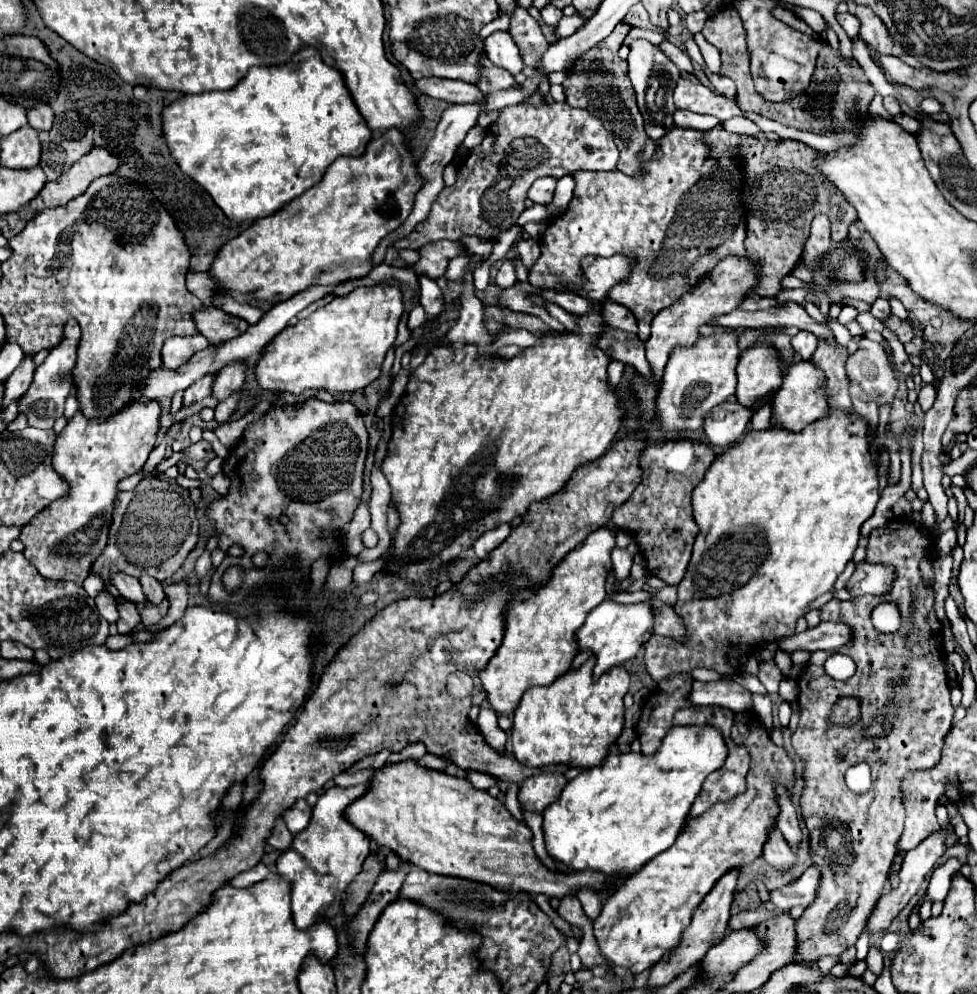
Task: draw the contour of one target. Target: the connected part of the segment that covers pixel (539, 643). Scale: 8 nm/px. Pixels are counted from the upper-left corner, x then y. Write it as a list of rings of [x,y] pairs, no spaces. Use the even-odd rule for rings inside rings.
[[[609,528],[595,530],[593,534],[589,534],[585,538],[585,542],[581,546],[577,546],[573,552],[569,552],[565,556],[565,560],[553,570],[551,580],[547,584],[543,584],[541,588],[531,592],[527,598],[515,596],[509,602],[503,642],[497,648],[491,662],[479,670],[483,690],[487,692],[487,702],[499,716],[513,712],[519,706],[519,700],[525,690],[529,690],[533,686],[547,686],[569,670],[571,660],[577,656],[577,650],[573,650],[573,630],[581,628],[587,614],[595,606],[599,606],[607,596],[605,578],[607,578],[607,570],[611,568],[611,558],[609,558],[611,548],[615,548],[615,534]]]

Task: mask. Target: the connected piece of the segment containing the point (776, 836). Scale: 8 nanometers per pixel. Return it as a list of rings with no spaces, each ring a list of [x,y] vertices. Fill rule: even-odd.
[[[777,826],[769,828],[769,836],[767,836],[767,842],[763,846],[763,856],[777,870],[785,870],[785,868],[793,866],[795,852],[791,850],[791,846],[783,838],[783,834],[777,830]]]

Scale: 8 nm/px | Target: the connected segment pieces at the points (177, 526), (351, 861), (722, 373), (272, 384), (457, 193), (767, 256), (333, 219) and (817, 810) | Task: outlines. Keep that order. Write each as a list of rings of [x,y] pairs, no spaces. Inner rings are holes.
[[[147,478],[137,488],[145,488],[143,496],[133,500],[119,500],[113,510],[113,522],[109,528],[109,542],[103,554],[93,562],[91,572],[99,574],[103,578],[105,586],[111,586],[111,574],[123,572],[135,578],[141,576],[153,576],[159,582],[165,582],[171,578],[187,554],[197,544],[197,532],[199,522],[195,518],[195,504],[189,498],[189,490],[181,488],[173,480],[163,478]],[[161,522],[161,528],[159,528]],[[115,562],[119,562],[115,566]]]
[[[329,786],[313,806],[309,826],[303,832],[295,834],[293,844],[277,858],[279,876],[291,882],[291,912],[295,928],[299,930],[307,930],[317,924],[319,918],[325,918],[327,908],[335,904],[337,894],[343,894],[347,890],[371,852],[369,838],[343,818],[343,810],[365,790],[367,786]]]
[[[715,334],[715,336],[701,336],[701,342],[691,348],[677,348],[673,350],[663,382],[659,386],[657,396],[657,422],[659,428],[667,432],[681,432],[681,430],[701,430],[705,424],[705,416],[721,404],[727,402],[735,394],[737,376],[735,366],[739,360],[737,338],[733,334]]]
[[[391,284],[377,286],[359,286],[347,296],[335,296],[327,306],[317,308],[311,322],[299,322],[287,326],[277,334],[261,352],[261,358],[255,364],[255,378],[263,390],[287,392],[299,396],[303,392],[357,392],[371,384],[381,374],[381,364],[387,350],[397,338],[397,324],[403,314],[401,288]]]
[[[567,102],[539,108],[525,104],[505,108],[501,118],[489,126],[485,140],[467,152],[457,182],[441,190],[427,222],[415,226],[407,238],[397,242],[397,248],[417,250],[439,240],[461,240],[463,236],[497,238],[525,210],[527,192],[537,178],[561,178],[579,170],[615,170],[617,160],[619,150],[613,134],[587,110],[571,108]]]
[[[721,124],[703,136],[705,146],[711,150],[713,158],[721,158],[725,152],[733,154],[737,166],[743,170],[745,182],[741,186],[741,204],[745,208],[747,220],[747,258],[759,272],[759,280],[753,288],[755,294],[771,298],[781,286],[781,278],[791,274],[799,264],[805,242],[809,238],[811,220],[817,214],[825,214],[831,220],[831,242],[839,244],[849,230],[849,224],[857,220],[851,214],[851,204],[845,200],[841,190],[827,180],[827,176],[817,168],[819,152],[811,146],[795,140],[759,140],[755,136],[727,132]]]
[[[391,130],[373,138],[363,156],[337,158],[313,190],[307,190],[301,198],[285,204],[277,210],[277,214],[261,218],[261,222],[253,222],[243,234],[221,246],[211,268],[207,270],[207,276],[215,284],[211,298],[233,298],[239,304],[249,306],[261,302],[277,304],[315,284],[335,284],[367,276],[371,270],[369,258],[373,250],[381,238],[401,226],[411,214],[413,198],[419,188],[421,178],[417,174],[413,154],[403,142],[403,134]]]
[[[893,520],[881,528],[875,528],[869,536],[867,556],[865,560],[871,564],[883,564],[895,568],[895,580],[889,592],[881,596],[857,596],[853,600],[841,602],[837,598],[829,600],[821,606],[821,620],[839,620],[851,628],[851,640],[837,648],[837,652],[847,654],[857,664],[857,672],[845,680],[831,680],[825,670],[823,662],[831,656],[831,650],[813,652],[807,666],[803,668],[797,686],[799,686],[799,710],[801,720],[799,728],[793,732],[793,748],[799,760],[803,762],[803,792],[801,792],[801,812],[805,826],[809,830],[809,848],[811,860],[819,868],[819,890],[813,904],[805,910],[805,914],[797,920],[797,962],[815,962],[825,954],[839,956],[849,946],[853,946],[865,928],[869,916],[873,914],[879,898],[883,896],[883,886],[887,880],[889,866],[897,852],[897,840],[903,832],[905,820],[905,802],[901,782],[905,774],[919,772],[935,766],[941,760],[941,748],[945,742],[945,734],[951,728],[953,708],[949,700],[949,686],[943,666],[943,650],[941,650],[941,622],[933,610],[933,590],[925,588],[921,574],[919,574],[919,560],[925,554],[925,548],[931,544],[931,534],[925,528],[917,528],[909,524],[909,520]],[[881,602],[897,602],[901,610],[901,628],[893,634],[881,634],[875,630],[871,622],[871,610]],[[841,698],[857,698],[859,712],[863,714],[861,726],[837,726],[829,724],[831,712]],[[875,712],[883,712],[887,728],[879,740],[865,740],[861,738],[861,728],[867,726]],[[857,762],[869,762],[873,788],[867,794],[853,794],[845,784],[845,770]]]

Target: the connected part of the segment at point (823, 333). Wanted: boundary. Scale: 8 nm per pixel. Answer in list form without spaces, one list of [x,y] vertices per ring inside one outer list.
[[[783,302],[777,306],[769,306],[765,310],[755,310],[755,312],[743,312],[743,310],[733,310],[727,316],[717,318],[717,322],[713,324],[721,324],[721,326],[745,326],[745,328],[761,328],[761,326],[773,326],[773,328],[781,328],[781,326],[797,326],[799,330],[809,330],[813,332],[817,338],[827,338],[831,340],[833,334],[829,330],[827,324],[815,322],[803,304],[799,302]]]

